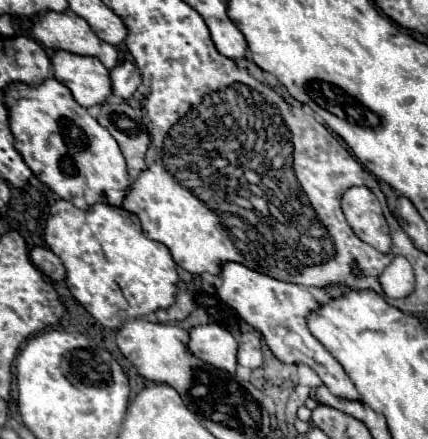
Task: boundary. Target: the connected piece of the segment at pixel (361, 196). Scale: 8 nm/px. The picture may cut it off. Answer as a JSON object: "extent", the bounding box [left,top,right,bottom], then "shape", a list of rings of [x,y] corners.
{"extent":[343,186,391,252],"shape":[[[355,186],[343,194],[343,212],[353,232],[379,252],[387,252],[391,248],[391,238],[387,234],[387,222],[383,218],[377,196],[365,188]]]}

